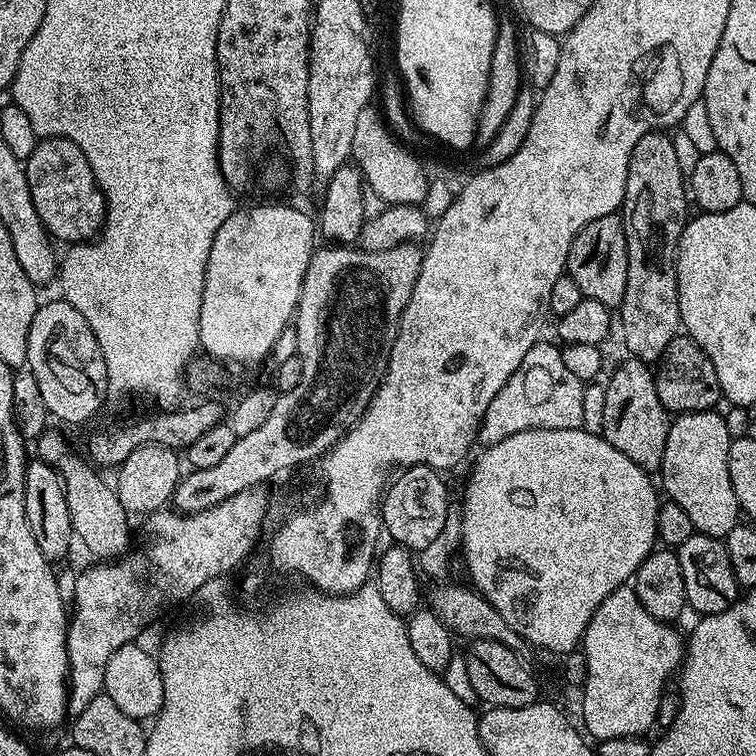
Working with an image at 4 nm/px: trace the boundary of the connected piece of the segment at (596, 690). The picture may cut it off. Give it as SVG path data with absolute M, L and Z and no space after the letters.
M617 586L605 600L601 600L598 610L594 610L590 622L584 625L582 651L586 670L582 685L584 697L580 700L580 712L584 715L582 728L593 741L627 736L643 737L648 734L644 732L654 728L661 710L663 692L677 675L686 651L685 641L682 636L680 640L679 634L672 627L671 623L654 618L654 614L642 606L632 586Z

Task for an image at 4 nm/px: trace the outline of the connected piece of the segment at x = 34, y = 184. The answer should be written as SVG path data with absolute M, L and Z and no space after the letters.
M65 136L41 139L34 154L28 156L24 173L30 186L30 198L34 198L34 210L38 210L38 216L48 227L49 236L74 245L91 241L103 228L104 195L90 170L90 162L86 162L86 154L82 154L74 142Z

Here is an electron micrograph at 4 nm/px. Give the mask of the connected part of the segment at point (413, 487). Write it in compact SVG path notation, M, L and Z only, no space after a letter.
M413 464L411 468L403 469L389 483L380 506L380 519L383 531L387 535L389 532L393 536L391 539L403 548L421 550L441 533L450 497L440 476L443 475L435 468L427 468L425 464Z

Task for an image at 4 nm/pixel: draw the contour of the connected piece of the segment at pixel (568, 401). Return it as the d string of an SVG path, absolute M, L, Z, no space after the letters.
M537 342L526 350L522 366L510 374L506 386L494 394L494 402L486 406L484 420L480 424L478 437L481 445L502 442L510 434L519 432L570 432L580 430L584 424L585 381L574 378L566 362L562 362L562 351L552 344Z

